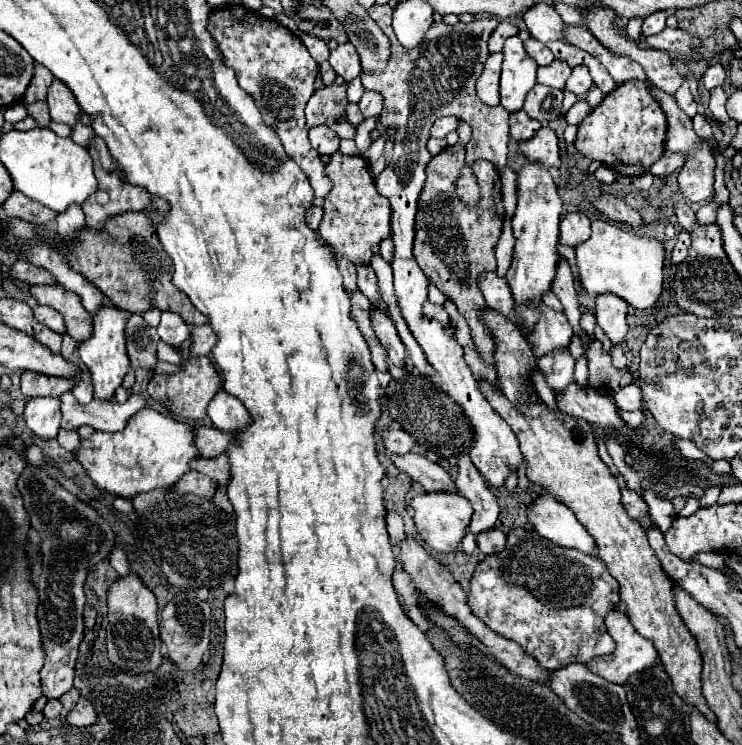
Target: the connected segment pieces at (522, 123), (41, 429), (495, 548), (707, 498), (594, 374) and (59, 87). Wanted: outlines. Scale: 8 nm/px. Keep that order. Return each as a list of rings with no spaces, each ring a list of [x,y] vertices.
[[[523,110],[511,114],[509,118],[509,124],[511,124],[511,136],[517,140],[517,142],[523,142],[523,140],[529,140],[537,134],[537,130],[541,128],[541,124],[533,118],[529,118]]]
[[[33,398],[25,408],[25,422],[39,438],[55,438],[61,426],[59,398]]]
[[[491,528],[491,530],[477,534],[477,550],[485,556],[503,550],[503,546],[505,546],[505,534],[497,528]]]
[[[712,486],[704,491],[703,496],[699,498],[699,506],[709,507],[717,503],[721,488],[719,486]]]
[[[593,340],[589,350],[585,352],[589,360],[589,376],[587,384],[605,396],[613,396],[617,390],[633,382],[633,374],[627,370],[615,370],[611,364],[611,354],[601,348],[599,340]]]
[[[53,80],[49,92],[47,92],[47,104],[49,104],[49,114],[51,120],[63,122],[73,126],[79,118],[79,104],[75,102],[75,96],[67,86],[63,86],[61,80]]]

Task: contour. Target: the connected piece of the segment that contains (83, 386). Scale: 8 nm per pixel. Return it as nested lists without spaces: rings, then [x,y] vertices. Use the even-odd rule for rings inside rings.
[[[83,370],[79,374],[79,382],[73,386],[71,394],[81,402],[81,404],[89,404],[95,396],[93,396],[93,384],[91,384],[91,376],[87,370]]]

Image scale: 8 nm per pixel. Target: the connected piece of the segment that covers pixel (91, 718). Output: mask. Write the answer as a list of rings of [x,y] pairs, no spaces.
[[[81,698],[81,700],[75,704],[75,708],[67,714],[67,722],[69,722],[71,726],[91,726],[91,724],[95,722],[95,718],[97,718],[95,708],[93,708],[91,702],[85,700],[85,698]]]

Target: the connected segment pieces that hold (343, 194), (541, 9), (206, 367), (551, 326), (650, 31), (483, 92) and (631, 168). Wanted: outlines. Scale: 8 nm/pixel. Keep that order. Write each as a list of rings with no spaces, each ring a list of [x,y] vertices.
[[[341,152],[331,154],[325,174],[331,178],[333,188],[325,196],[323,220],[319,226],[319,236],[337,254],[347,256],[353,264],[371,260],[371,250],[379,252],[379,242],[391,236],[391,208],[387,198],[377,194],[375,180],[367,170],[369,162],[363,156],[343,156]]]
[[[537,4],[537,6],[531,6],[529,10],[525,10],[523,22],[527,24],[527,30],[531,32],[531,36],[541,40],[541,42],[563,40],[565,22],[547,4]]]
[[[185,340],[185,344],[181,344],[177,350],[181,352],[183,360],[181,360],[181,370],[175,374],[155,374],[149,380],[147,392],[151,398],[159,400],[159,398],[175,398],[175,410],[169,410],[173,416],[181,416],[181,418],[193,418],[199,420],[207,414],[207,406],[213,400],[213,396],[223,390],[219,372],[215,368],[215,364],[207,358],[207,356],[191,356],[189,354],[189,346],[191,340]]]
[[[545,304],[539,306],[539,312],[541,314],[537,324],[527,332],[535,358],[541,358],[543,354],[555,348],[569,346],[569,340],[573,336],[573,328],[567,322],[567,316],[563,312],[555,312]]]
[[[663,10],[647,16],[645,22],[643,22],[643,34],[645,34],[645,36],[659,34],[659,32],[665,28],[665,18],[667,18],[667,12],[663,12]]]
[[[503,52],[491,54],[485,62],[485,70],[477,80],[477,96],[487,104],[487,106],[497,106],[499,104],[499,76],[501,76],[501,62],[503,62]]]
[[[629,80],[605,96],[605,100],[579,124],[575,148],[591,160],[601,160],[617,174],[639,176],[649,172],[663,154],[667,120],[661,106],[649,94],[649,86]]]

